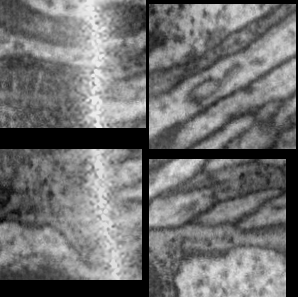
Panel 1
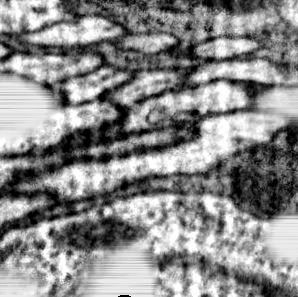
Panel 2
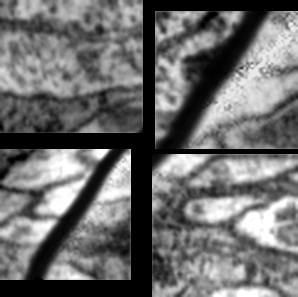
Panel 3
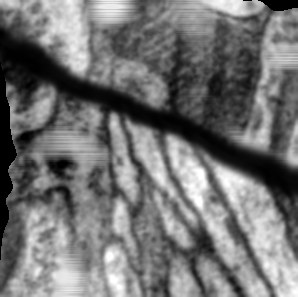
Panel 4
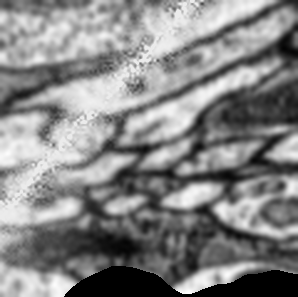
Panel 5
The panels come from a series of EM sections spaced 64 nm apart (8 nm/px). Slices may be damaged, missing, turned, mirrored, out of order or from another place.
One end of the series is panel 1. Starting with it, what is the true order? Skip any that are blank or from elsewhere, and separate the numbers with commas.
1, 4, 2, 3, 5

